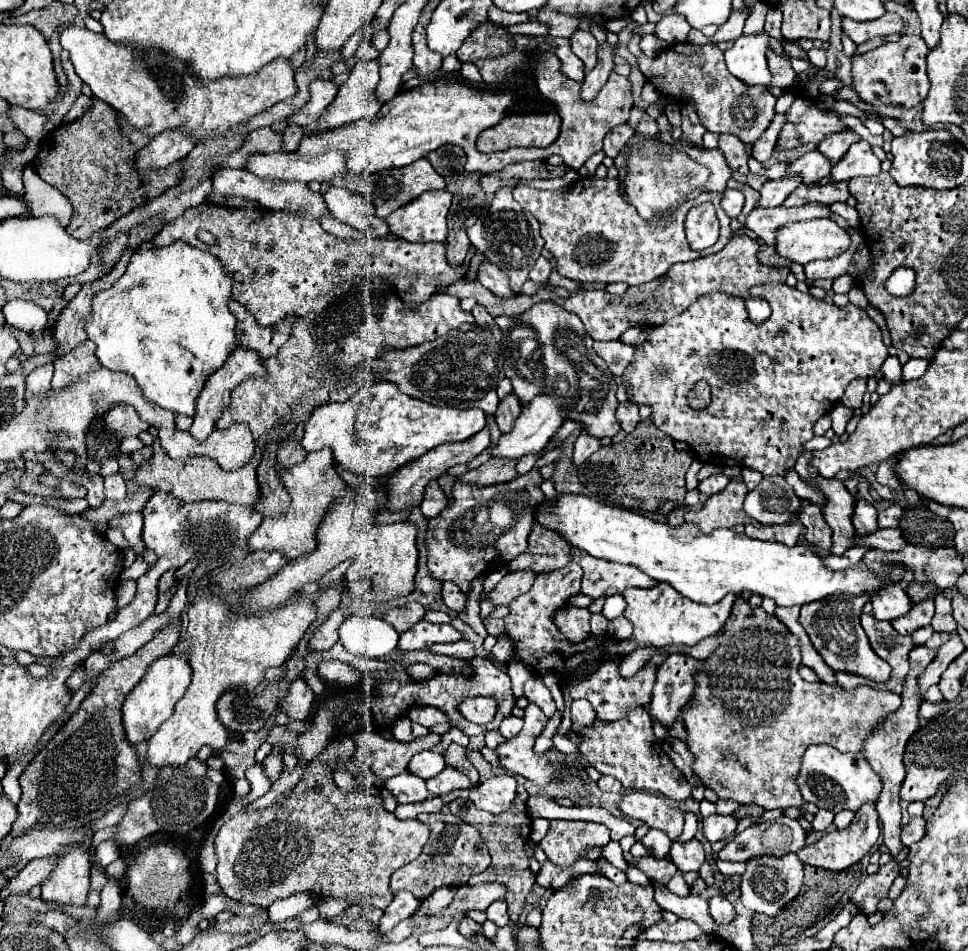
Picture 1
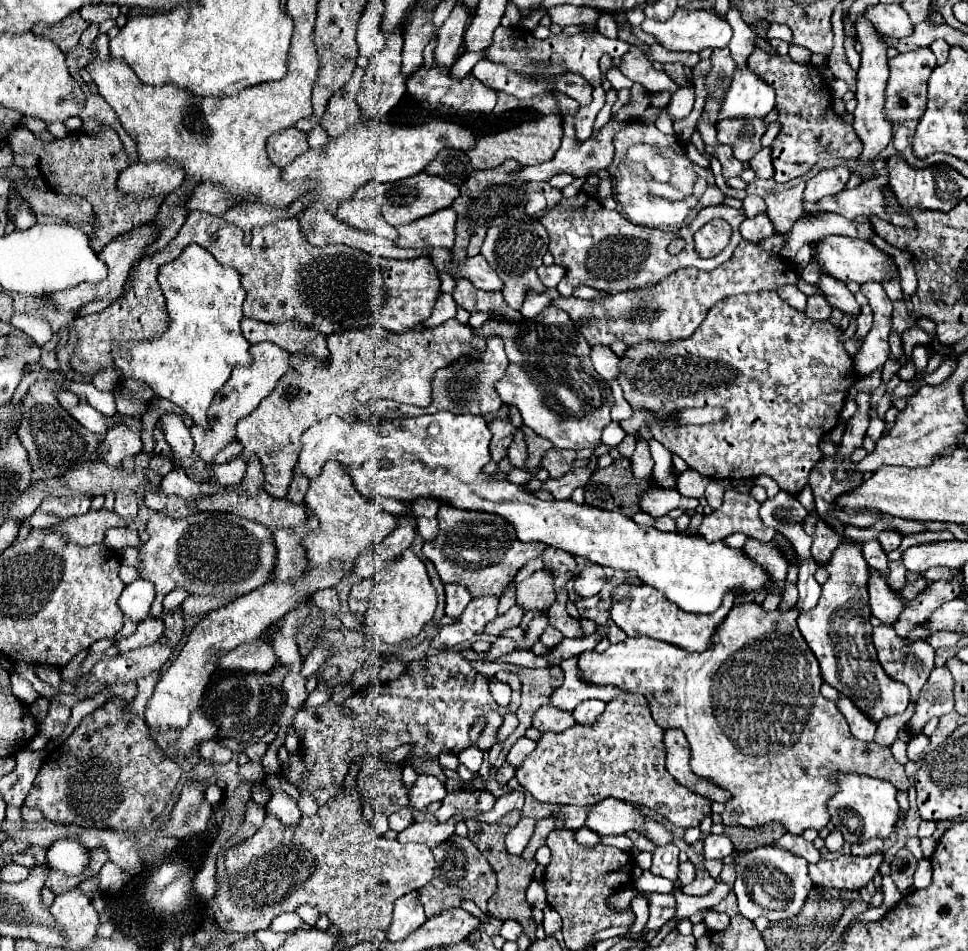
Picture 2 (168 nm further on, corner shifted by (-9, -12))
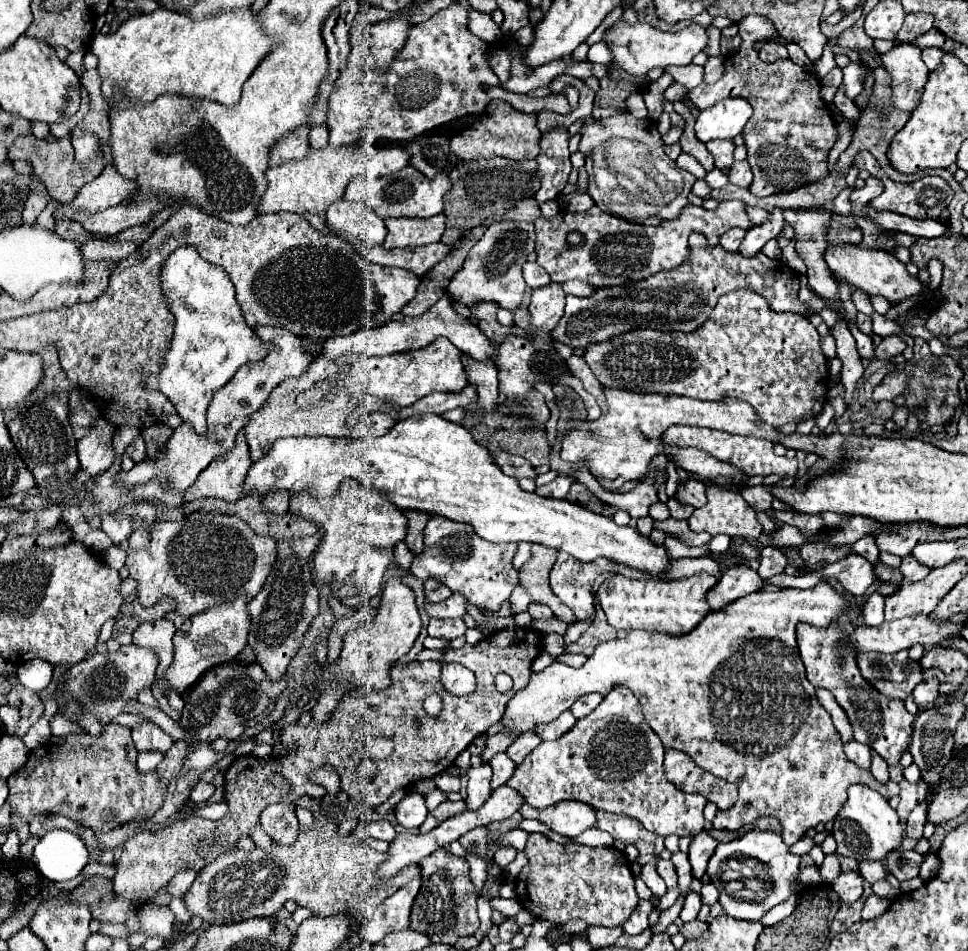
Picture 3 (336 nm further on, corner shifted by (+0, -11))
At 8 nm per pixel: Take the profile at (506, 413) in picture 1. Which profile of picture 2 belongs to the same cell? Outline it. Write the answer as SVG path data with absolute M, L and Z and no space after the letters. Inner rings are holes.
M517 430L515 432L515 438L507 450L507 458L511 460L511 464L519 470L525 470L525 460L527 460L527 446L525 446L525 440L523 440L523 432Z

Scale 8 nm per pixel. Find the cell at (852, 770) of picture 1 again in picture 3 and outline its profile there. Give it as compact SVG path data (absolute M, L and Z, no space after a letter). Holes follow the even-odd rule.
M850 785L848 799L842 805L840 813L834 817L832 837L838 843L836 853L854 857L856 861L862 859L884 859L888 851L896 849L902 841L902 825L894 807L890 807L888 799L882 797L878 791L866 785Z

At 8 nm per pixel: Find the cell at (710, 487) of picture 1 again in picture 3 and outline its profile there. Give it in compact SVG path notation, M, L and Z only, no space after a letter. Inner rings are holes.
M690 479L680 491L678 497L682 503L692 507L704 507L706 505L706 485L698 479Z

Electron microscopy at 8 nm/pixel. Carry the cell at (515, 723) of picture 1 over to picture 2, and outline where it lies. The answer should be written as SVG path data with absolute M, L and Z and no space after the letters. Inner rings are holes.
M521 738L521 740L517 740L515 744L513 744L513 748L509 750L509 754L507 754L507 760L511 762L511 766L513 768L519 768L521 764L523 764L523 760L535 750L535 742L533 740L529 740L529 738Z

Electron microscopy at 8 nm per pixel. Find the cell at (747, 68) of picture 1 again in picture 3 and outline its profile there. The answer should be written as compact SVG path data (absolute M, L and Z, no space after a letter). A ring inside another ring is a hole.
M730 97L718 101L716 105L700 111L696 119L696 137L702 143L708 143L712 139L736 137L750 117L752 117L752 105L742 97Z

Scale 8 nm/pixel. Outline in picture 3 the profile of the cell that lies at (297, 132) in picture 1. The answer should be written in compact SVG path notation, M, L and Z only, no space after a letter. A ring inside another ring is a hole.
M326 125L312 127L310 129L310 147L320 149L320 147L326 147L326 145L328 145L328 129L326 129Z

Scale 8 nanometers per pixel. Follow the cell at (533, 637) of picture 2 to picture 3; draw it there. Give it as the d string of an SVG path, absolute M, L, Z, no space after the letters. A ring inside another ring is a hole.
M530 603L528 613L530 613L532 619L550 619L552 617L552 611L544 605L538 605L538 603Z

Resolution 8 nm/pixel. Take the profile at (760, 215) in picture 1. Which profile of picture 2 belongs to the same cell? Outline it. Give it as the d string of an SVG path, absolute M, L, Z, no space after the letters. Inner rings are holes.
M819 214L813 218L801 218L797 220L797 224L793 226L793 230L787 234L787 244L781 248L781 256L785 260L793 260L793 256L797 254L797 250L803 244L813 242L813 238L825 238L829 234L841 234L841 236L849 236L849 238L861 238L861 240L871 240L871 236L875 236L873 224L867 222L855 222L855 220L847 220L841 218L839 214Z

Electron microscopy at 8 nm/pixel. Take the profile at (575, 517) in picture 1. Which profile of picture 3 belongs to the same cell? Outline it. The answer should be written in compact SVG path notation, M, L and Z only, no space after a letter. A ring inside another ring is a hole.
M432 413L398 421L386 435L376 439L278 439L270 453L250 467L246 489L260 495L286 489L292 495L310 491L316 497L330 497L344 479L356 479L362 485L384 491L388 501L400 509L416 509L470 523L480 537L492 543L538 543L556 551L566 551L584 563L606 557L662 581L668 579L666 573L672 565L666 547L654 545L650 537L644 537L638 531L638 527L620 527L612 517L594 513L582 505L522 491L514 477L500 471L490 451L476 443L470 429Z

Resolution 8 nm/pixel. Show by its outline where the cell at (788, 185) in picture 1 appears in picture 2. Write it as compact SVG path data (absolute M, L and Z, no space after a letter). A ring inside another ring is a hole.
M759 214L755 218L745 218L739 230L741 230L743 240L753 242L753 244L759 244L761 240L773 236L773 226L771 226L767 214Z

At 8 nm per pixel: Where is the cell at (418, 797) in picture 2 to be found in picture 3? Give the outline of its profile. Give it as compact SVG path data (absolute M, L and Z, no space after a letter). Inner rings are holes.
M408 793L394 809L396 821L406 829L420 827L422 821L426 819L426 813L428 813L428 809L424 805L424 795L420 795L420 793Z

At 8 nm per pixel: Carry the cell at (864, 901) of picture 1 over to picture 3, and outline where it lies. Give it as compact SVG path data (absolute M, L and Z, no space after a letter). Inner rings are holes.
M896 849L892 851L884 865L886 869L898 879L898 881L906 881L918 875L920 871L920 863L922 863L922 855L916 851L906 851L906 849Z

